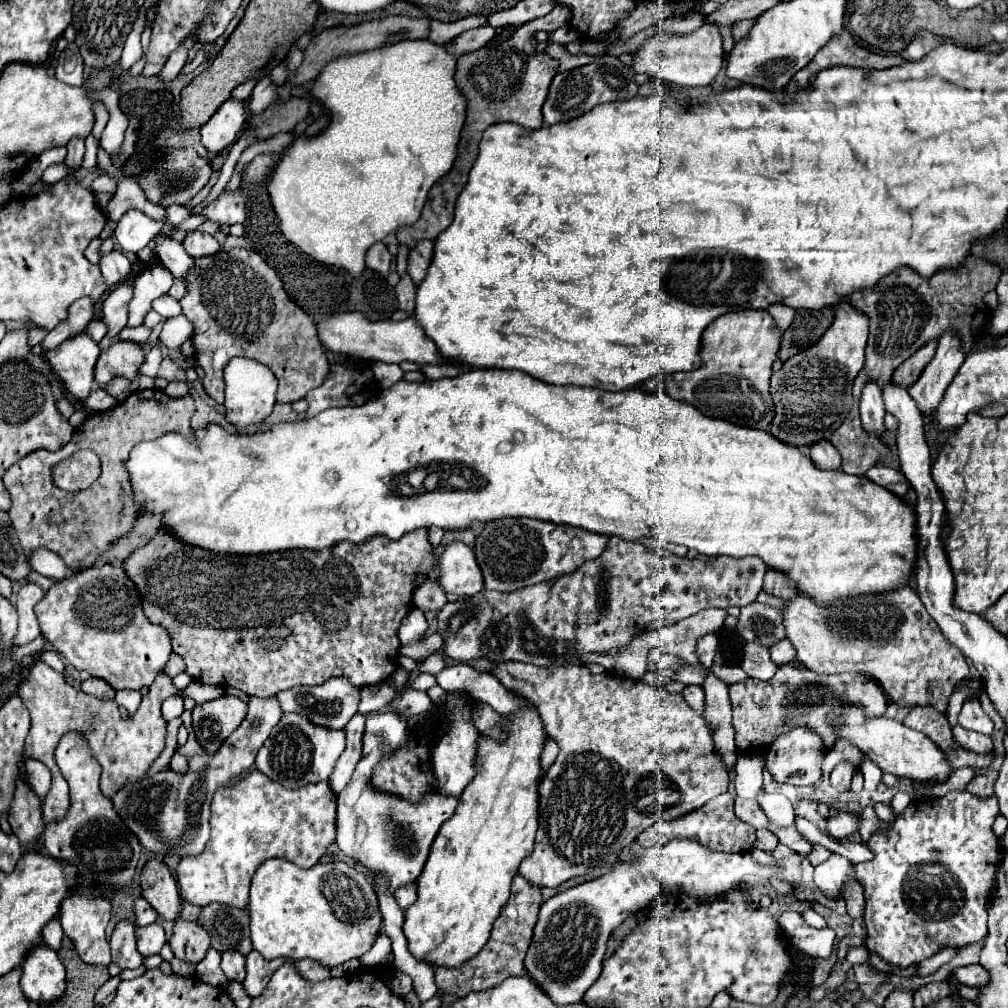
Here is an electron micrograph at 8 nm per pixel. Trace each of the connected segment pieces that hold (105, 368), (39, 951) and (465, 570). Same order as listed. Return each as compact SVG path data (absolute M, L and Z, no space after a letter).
M114 341L98 359L94 367L94 379L104 387L112 377L134 379L136 369L144 363L146 351L134 341Z
M40 943L32 947L26 953L24 963L20 963L20 969L20 985L30 1001L50 1003L64 993L64 965L60 963L56 951L48 945Z
M452 543L440 557L440 583L446 593L460 597L472 597L484 587L482 571L476 563L476 555L464 543Z

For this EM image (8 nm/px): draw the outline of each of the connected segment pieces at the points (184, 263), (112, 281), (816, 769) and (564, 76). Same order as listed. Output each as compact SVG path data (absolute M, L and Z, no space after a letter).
M156 237L156 255L158 261L176 277L184 279L188 269L192 267L192 257L184 251L184 247L168 237Z
M112 251L100 259L100 271L102 271L108 287L116 287L130 273L130 261L124 253Z
M796 727L784 735L780 735L768 757L766 757L766 767L774 775L778 783L790 783L790 785L816 785L822 777L822 761L826 755L828 747L824 745L824 739L820 735L814 735L812 729L808 727Z
M610 55L596 57L592 63L582 65L580 69L558 73L552 79L548 99L542 107L544 123L554 125L554 123L570 121L570 119L576 119L576 117L584 115L586 111L590 111L598 103L618 101L618 99L632 99L636 95L638 95L638 83L634 81L634 73L632 73L630 67L626 67L624 63L620 63L620 59L610 57Z

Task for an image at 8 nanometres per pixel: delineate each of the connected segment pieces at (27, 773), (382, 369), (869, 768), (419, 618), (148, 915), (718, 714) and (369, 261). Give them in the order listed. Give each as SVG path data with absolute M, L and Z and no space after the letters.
M24 759L24 777L28 781L28 785L36 791L36 795L40 799L44 799L44 795L50 789L50 771L44 763L38 763L36 759Z
M376 361L376 363L368 363L368 365L370 365L370 369L374 371L374 381L376 381L382 389L390 387L390 385L396 383L398 379L402 379L402 375L404 375L404 371L402 371L396 363L380 363L380 361Z
M864 759L860 765L860 771L864 773L864 789L866 793L874 793L878 789L878 785L882 783L882 771L876 763L872 763L870 759Z
M414 607L402 619L402 625L400 625L400 631L398 631L400 643L408 645L408 643L414 643L414 641L420 641L420 637L424 637L426 633L428 633L428 621L426 621L424 613Z
M142 897L136 899L136 905L134 905L134 911L136 911L136 925L138 927L144 927L144 925L150 925L152 921L158 919L156 911L150 907L148 901L144 901Z
M710 675L704 681L706 693L706 711L704 719L712 723L716 729L716 747L724 755L726 769L734 769L736 765L736 743L734 743L734 727L732 727L732 707L728 699L728 685L718 677Z
M376 243L368 249L366 253L366 267L380 271L380 275L386 278L390 272L390 264L393 260L392 255L384 243Z

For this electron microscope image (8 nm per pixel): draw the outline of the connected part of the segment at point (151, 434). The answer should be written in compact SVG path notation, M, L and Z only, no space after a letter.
M148 389L132 393L126 401L118 403L108 411L88 415L84 423L76 427L76 433L68 445L74 445L74 449L96 451L102 465L96 483L78 493L68 493L54 485L52 467L46 461L46 457L50 457L50 451L46 449L38 449L12 465L4 473L4 485L12 499L8 515L26 553L26 561L30 563L30 555L34 549L44 547L60 555L64 563L72 569L88 567L116 539L128 533L134 527L136 519L132 489L128 485L128 475L122 467L122 461L128 459L132 447L140 441L158 439L162 433L168 431L178 431L186 437L192 435L190 417L194 409L196 407L192 395L168 397L164 391Z

